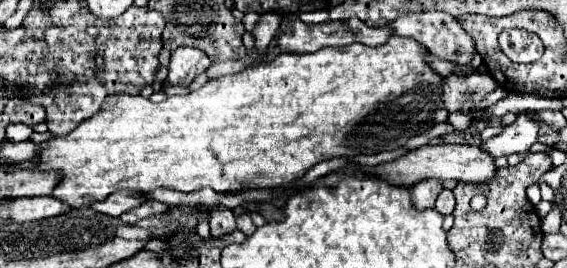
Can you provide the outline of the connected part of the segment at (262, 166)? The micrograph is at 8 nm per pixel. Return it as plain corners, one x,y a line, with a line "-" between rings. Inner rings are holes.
393,35
385,45
381,47
367,47
361,43
353,43
351,47
343,47
343,49
321,49
317,53
311,55
279,55
275,57
271,63
255,63
249,69
237,73
237,75
225,75
219,79
209,81
207,85
203,85
197,91
191,91
189,95
175,95
169,97
163,103
153,103
151,99
145,99
141,95
111,95
105,99
105,103
101,105
101,111
95,113
93,117
85,119
75,131
67,133
67,135
57,135
51,137
49,141
41,143
39,151
35,153
35,157
39,159
39,163
33,167
37,171
59,171
61,173
61,181
59,185
53,189
51,195
55,195
59,201
71,205
71,209
79,209
89,205
91,201
103,201
107,199
111,193
115,191
123,191
123,189
135,189
135,191
143,191
143,193
151,193
155,189
175,189
175,191
183,191
183,193
191,193
191,191
199,191
205,187
211,187
217,193
239,193
243,189
257,189
257,187
281,187
281,185
289,185
295,179
301,179
313,165
317,165
319,161
325,159
333,159
333,157
347,157
353,159
357,155
375,155
381,151
393,151
397,147
403,147
407,143
407,139
427,133
433,125
437,123
445,123
449,117
449,111
443,107
441,101
441,83
443,77
437,75
427,63
425,63
425,55
427,49
409,39
409,37
397,37

